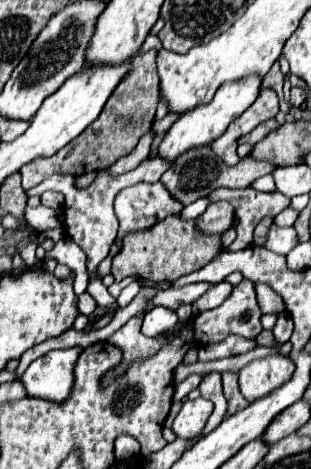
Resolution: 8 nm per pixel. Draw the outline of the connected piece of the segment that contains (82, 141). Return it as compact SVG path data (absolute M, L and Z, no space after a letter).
M152 49L148 53L138 53L136 57L132 57L132 71L116 87L116 93L108 99L104 113L100 113L100 117L80 137L76 137L76 141L72 141L72 145L66 145L52 157L30 161L28 165L24 165L20 169L22 187L30 189L54 173L84 175L90 171L110 167L120 157L134 151L140 137L152 127L158 103L160 103L160 79L156 73L156 51Z

